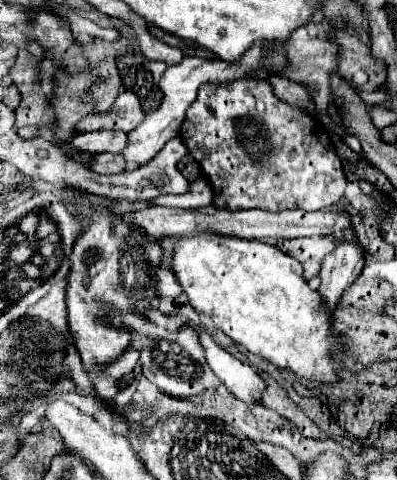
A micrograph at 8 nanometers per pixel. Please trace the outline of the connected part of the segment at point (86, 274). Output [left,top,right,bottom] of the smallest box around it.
[65,201,161,401]

